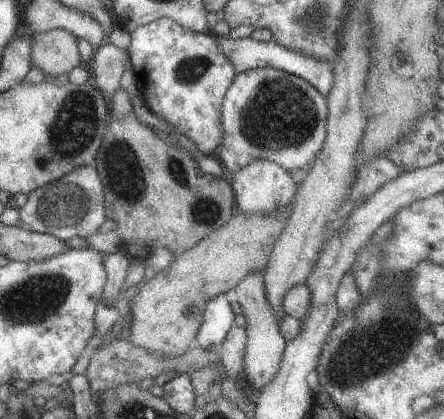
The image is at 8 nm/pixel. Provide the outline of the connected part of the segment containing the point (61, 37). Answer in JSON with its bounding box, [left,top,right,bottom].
[30,29,81,77]

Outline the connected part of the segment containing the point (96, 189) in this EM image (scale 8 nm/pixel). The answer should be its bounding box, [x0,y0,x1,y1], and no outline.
[18,163,107,241]

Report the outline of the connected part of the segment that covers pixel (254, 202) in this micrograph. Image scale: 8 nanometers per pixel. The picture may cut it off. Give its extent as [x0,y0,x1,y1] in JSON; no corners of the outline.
[231,159,297,215]

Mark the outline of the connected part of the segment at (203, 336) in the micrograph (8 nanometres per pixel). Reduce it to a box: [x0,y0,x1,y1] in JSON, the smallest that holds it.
[196,293,235,350]

